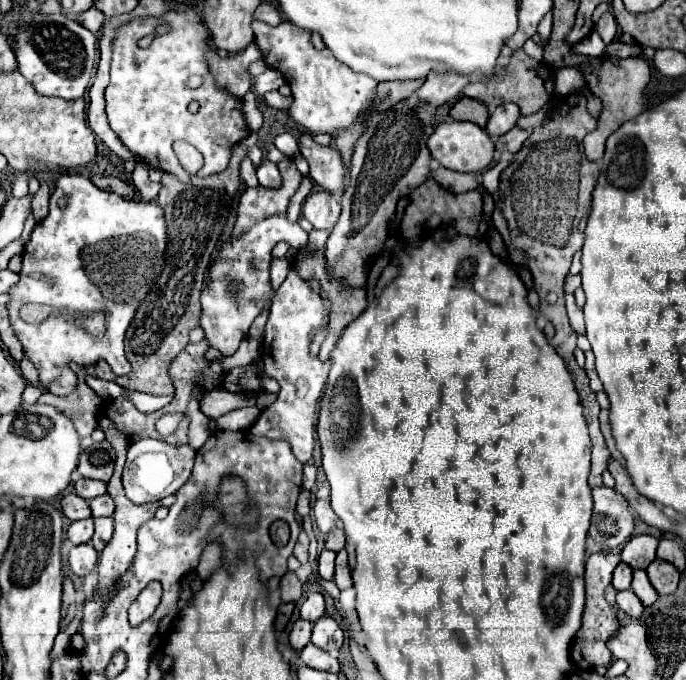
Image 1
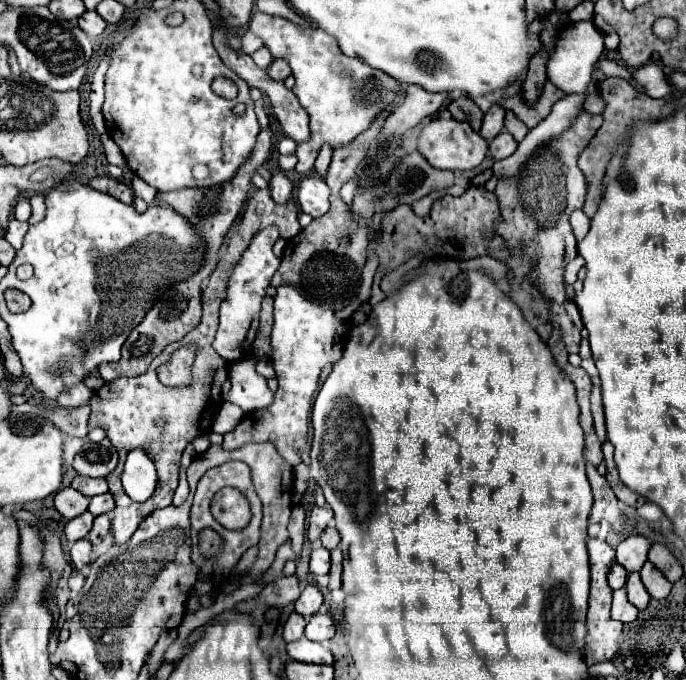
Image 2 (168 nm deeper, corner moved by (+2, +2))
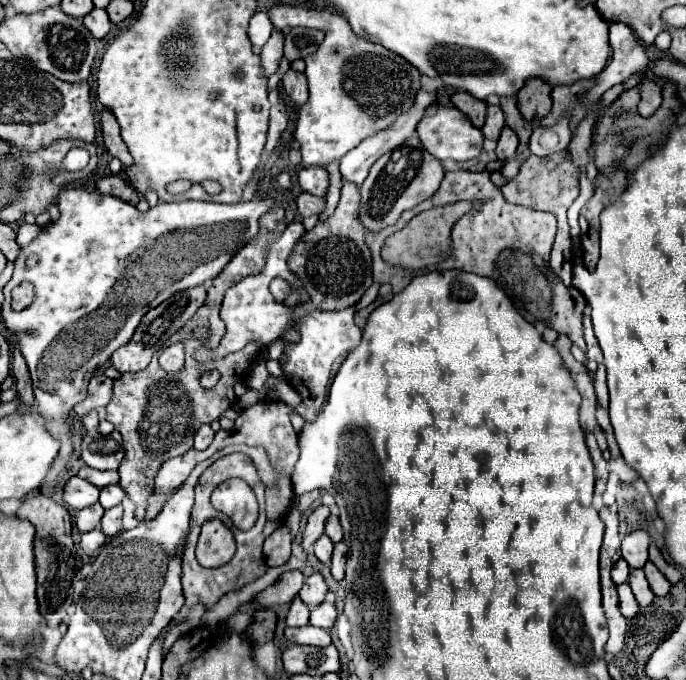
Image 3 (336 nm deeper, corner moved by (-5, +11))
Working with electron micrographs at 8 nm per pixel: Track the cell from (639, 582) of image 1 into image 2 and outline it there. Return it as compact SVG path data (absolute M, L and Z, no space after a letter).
M631 572L631 574L627 576L625 590L627 590L627 594L629 594L629 602L631 602L631 604L635 604L639 610L645 610L645 608L647 608L651 596L649 596L649 592L645 590L645 586L643 586L643 582L641 582L641 578L639 578L639 572Z

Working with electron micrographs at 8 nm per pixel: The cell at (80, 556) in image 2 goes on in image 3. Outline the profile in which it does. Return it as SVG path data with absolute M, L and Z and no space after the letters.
M96 529L96 531L88 531L88 533L84 533L84 535L82 535L80 547L84 549L84 553L86 553L86 555L92 555L98 547L102 547L102 545L104 545L104 541L106 541L106 535L104 535L100 529Z

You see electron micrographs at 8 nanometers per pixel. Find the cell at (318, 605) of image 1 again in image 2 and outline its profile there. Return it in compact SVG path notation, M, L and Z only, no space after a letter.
M309 584L309 586L301 592L301 596L297 598L297 602L295 602L295 612L301 614L301 616L305 616L305 618L309 618L309 616L313 616L313 614L319 612L319 606L321 606L321 604L323 604L323 596L321 596L319 588L317 588L315 584Z

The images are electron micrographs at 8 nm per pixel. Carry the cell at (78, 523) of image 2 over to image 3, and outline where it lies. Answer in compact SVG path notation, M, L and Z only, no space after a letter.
M94 503L92 507L84 507L82 511L78 511L76 527L80 529L80 533L86 533L86 531L92 531L92 529L98 529L98 527L100 527L102 513L104 513L104 507L102 507L100 503Z

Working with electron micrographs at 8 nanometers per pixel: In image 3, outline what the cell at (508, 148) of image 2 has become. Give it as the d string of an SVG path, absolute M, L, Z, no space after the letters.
M504 127L504 129L502 129L502 135L500 135L500 139L498 139L498 147L496 147L498 159L500 159L500 161L506 161L506 159L514 157L516 147L518 147L518 135L516 135L510 127Z

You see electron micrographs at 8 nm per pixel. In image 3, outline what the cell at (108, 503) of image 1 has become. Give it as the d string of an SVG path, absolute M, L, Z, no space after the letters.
M108 485L100 491L100 503L102 503L104 509L116 507L122 499L124 499L124 491L122 491L120 485Z

